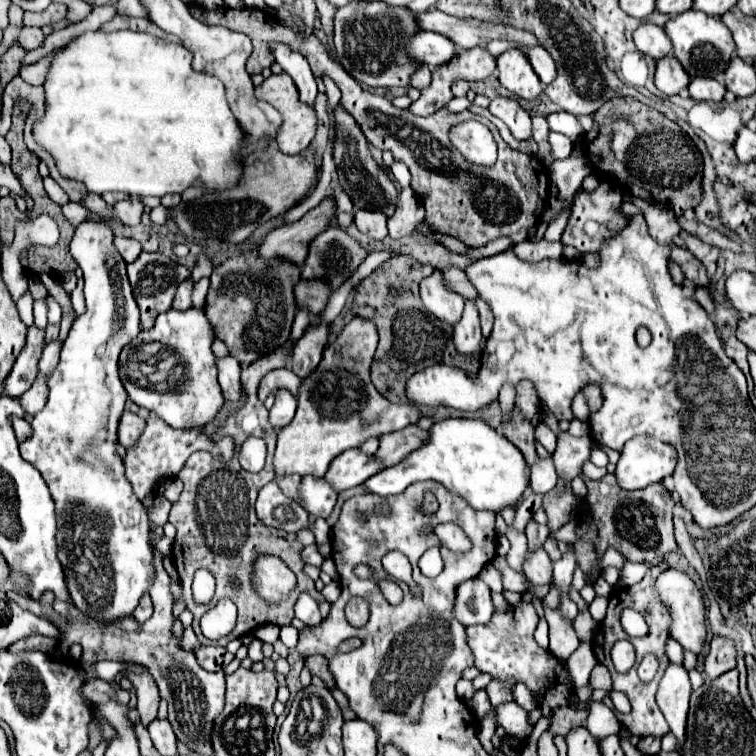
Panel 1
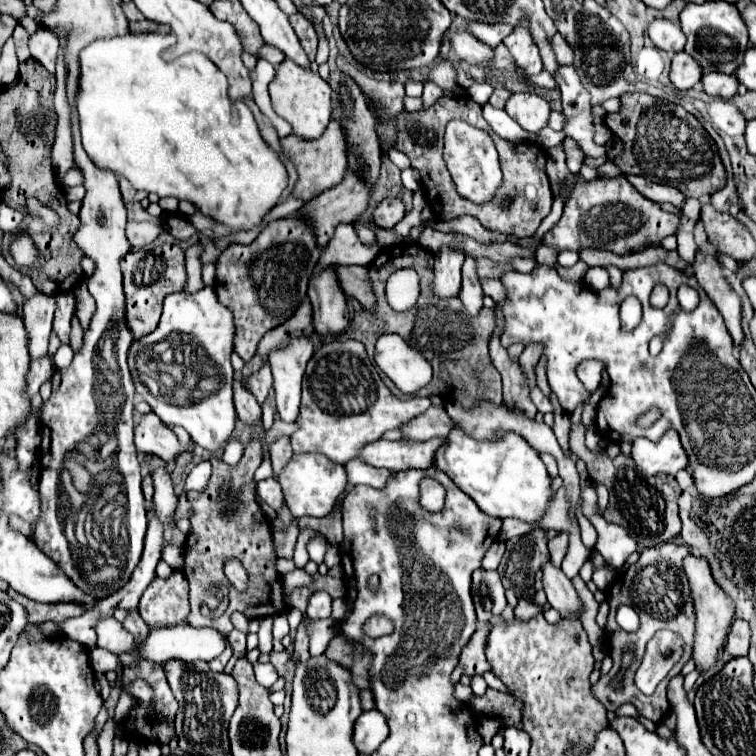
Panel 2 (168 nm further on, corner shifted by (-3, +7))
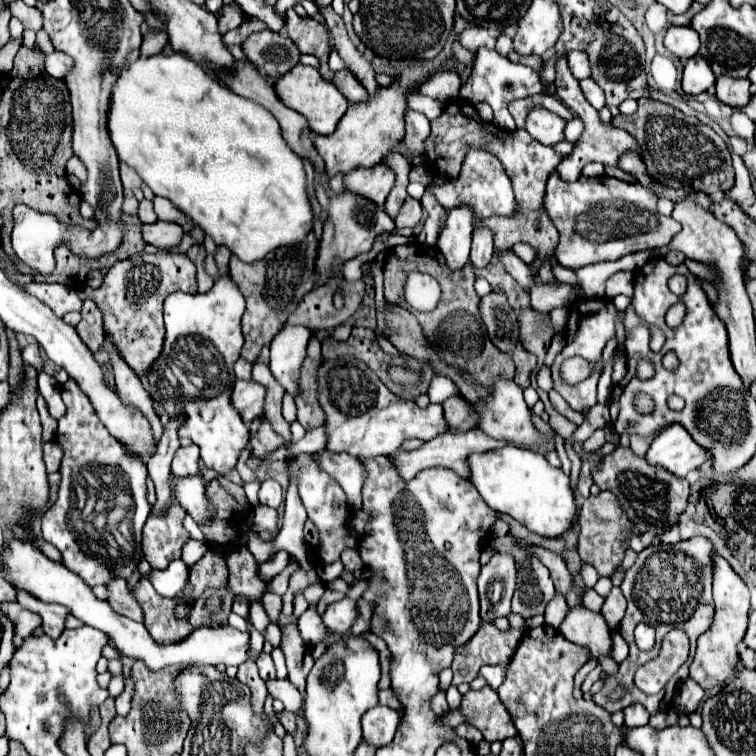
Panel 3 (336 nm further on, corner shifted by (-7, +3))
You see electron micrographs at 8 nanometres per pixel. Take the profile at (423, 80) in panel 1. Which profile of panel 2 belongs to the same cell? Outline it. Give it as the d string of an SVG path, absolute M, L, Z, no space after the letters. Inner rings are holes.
M427 81L427 83L425 83L425 91L423 91L423 105L425 105L425 107L431 107L431 105L441 97L441 93L443 93L443 89L441 89L437 83Z

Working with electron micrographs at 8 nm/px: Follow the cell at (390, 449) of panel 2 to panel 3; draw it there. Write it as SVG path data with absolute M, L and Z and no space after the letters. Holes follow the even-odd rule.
M475 427L475 429L463 431L463 433L451 433L451 431L449 431L449 433L443 433L443 435L435 437L433 441L423 443L421 449L415 449L415 451L403 451L403 449L401 449L401 451L397 451L397 455L393 455L391 459L395 461L399 473L401 473L401 477L403 477L405 481L413 479L421 469L441 467L441 465L443 465L443 467L449 467L449 469L453 469L457 475L469 479L469 475L471 475L471 469L469 469L469 455L493 451L493 449L499 449L499 447L503 447L503 445L507 445L507 443L505 443L505 441L499 441L499 439L493 439L493 437L489 437L487 433L483 433L479 427Z

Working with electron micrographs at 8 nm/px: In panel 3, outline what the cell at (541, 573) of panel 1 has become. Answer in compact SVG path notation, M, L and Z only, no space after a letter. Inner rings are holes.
M585 605L571 607L561 629L563 637L571 643L585 647L589 651L589 661L599 661L611 655L611 631L601 613L589 611Z

